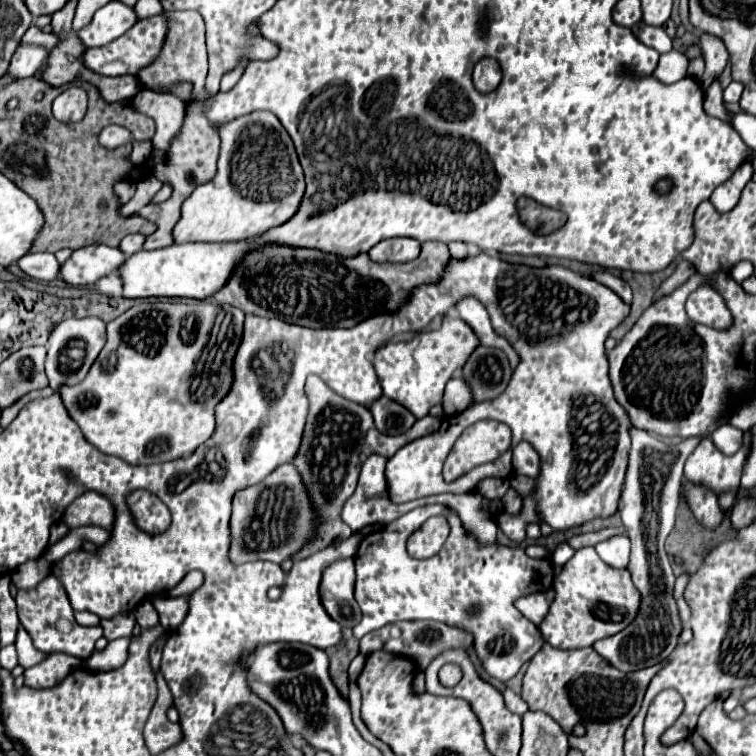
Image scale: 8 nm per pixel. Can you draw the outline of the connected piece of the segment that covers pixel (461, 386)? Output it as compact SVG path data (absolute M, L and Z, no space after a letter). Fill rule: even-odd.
M455 375L447 387L445 387L445 395L443 395L443 409L445 415L457 415L459 411L469 409L473 403L473 391L471 385L465 381L465 377Z

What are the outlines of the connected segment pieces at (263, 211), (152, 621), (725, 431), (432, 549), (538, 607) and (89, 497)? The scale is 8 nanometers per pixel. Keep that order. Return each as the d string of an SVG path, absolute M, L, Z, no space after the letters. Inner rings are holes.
M253 111L225 125L215 125L221 137L221 153L217 175L199 185L181 205L181 217L173 227L175 243L239 243L267 233L281 223L287 223L299 209L305 195L305 175L289 133L271 111Z
M143 601L133 613L135 613L137 623L141 625L143 631L145 631L145 629L151 629L151 627L155 627L155 625L159 625L159 613L157 613L157 609L153 607L151 601Z
M723 425L719 427L713 435L711 435L715 447L723 453L723 455L733 455L735 451L739 451L741 443L743 443L743 433L737 427L731 425Z
M429 517L415 535L411 535L411 541L407 543L407 551L411 557L425 559L433 557L449 535L449 523L445 517Z
M553 589L519 597L519 599L515 601L515 607L517 607L529 621L533 621L535 625L539 625L539 623L543 621L543 617L547 615L551 601L553 601Z
M89 491L89 493L83 493L81 497L77 497L65 509L65 515L63 515L63 523L69 529L85 527L85 525L109 529L111 519L113 519L111 505L107 503L107 499L103 499L103 495L99 495L95 491Z

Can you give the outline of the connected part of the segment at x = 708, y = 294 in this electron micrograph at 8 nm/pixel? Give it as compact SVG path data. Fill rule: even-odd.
M703 285L689 295L687 315L691 321L703 323L715 329L727 329L731 325L731 313L727 311L723 297L709 285Z

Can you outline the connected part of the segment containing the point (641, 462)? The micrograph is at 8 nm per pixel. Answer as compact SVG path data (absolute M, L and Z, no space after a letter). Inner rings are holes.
M631 427L629 431L633 447L629 455L625 487L621 493L621 519L627 527L627 537L631 539L631 561L627 569L633 573L633 583L643 595L643 607L633 625L629 625L625 631L613 637L599 639L591 645L601 657L605 657L613 667L623 673L639 671L661 663L679 643L681 621L677 613L677 603L673 599L675 575L665 553L665 539L675 525L685 459L699 443L699 439L685 439L677 445L667 445L637 427Z

